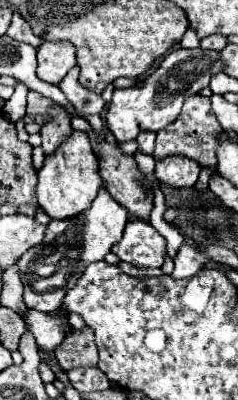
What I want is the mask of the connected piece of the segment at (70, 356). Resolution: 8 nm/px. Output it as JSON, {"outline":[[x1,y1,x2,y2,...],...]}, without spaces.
{"outline":[[84,326,84,330,72,330,64,342,56,348,56,358,64,370,78,366,98,366,98,352,94,344,94,332]]}

